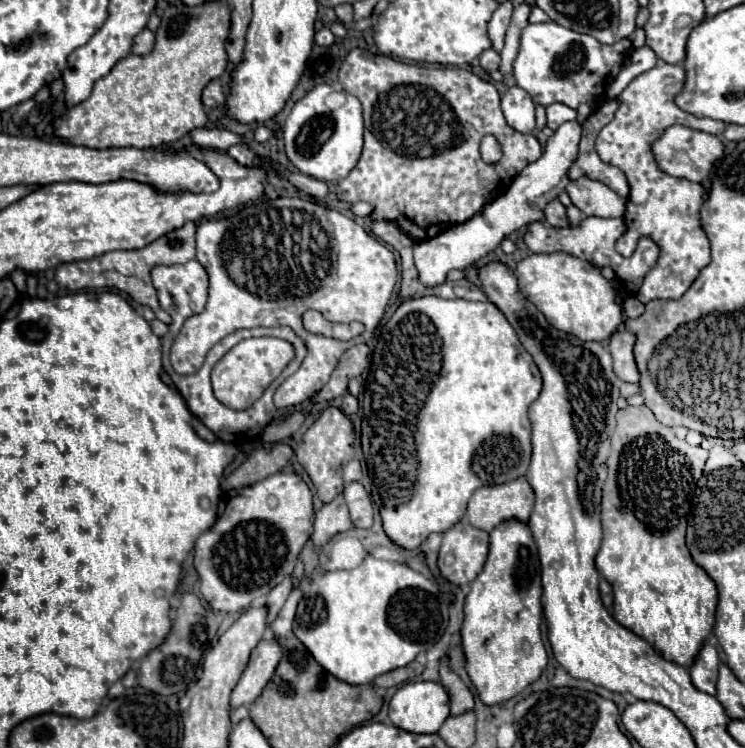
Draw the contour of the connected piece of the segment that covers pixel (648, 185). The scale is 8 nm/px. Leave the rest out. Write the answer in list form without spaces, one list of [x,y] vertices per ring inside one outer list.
[[[662,61],[654,69],[634,77],[630,81],[630,85],[616,97],[620,103],[618,111],[616,111],[614,119],[598,133],[598,139],[596,139],[596,151],[598,151],[600,159],[604,163],[620,167],[626,173],[628,185],[630,185],[630,197],[628,197],[628,205],[626,205],[626,233],[616,241],[616,247],[636,247],[640,235],[648,235],[660,247],[660,259],[658,259],[656,267],[644,277],[644,283],[642,283],[640,291],[636,293],[636,299],[640,299],[642,303],[648,303],[650,299],[680,299],[686,293],[686,289],[692,285],[692,281],[696,279],[698,271],[710,263],[710,243],[708,243],[706,233],[700,227],[700,205],[704,203],[704,195],[706,195],[704,187],[698,183],[692,183],[688,179],[678,179],[678,177],[670,177],[670,175],[662,173],[654,161],[652,149],[650,149],[650,145],[664,133],[664,129],[674,123],[686,125],[690,129],[704,129],[706,133],[712,133],[718,137],[722,135],[722,131],[726,127],[722,121],[698,119],[698,117],[682,111],[674,103],[676,93],[680,93],[684,87],[684,77],[686,77],[686,73],[684,73],[682,65],[670,65],[670,63],[662,63]]]

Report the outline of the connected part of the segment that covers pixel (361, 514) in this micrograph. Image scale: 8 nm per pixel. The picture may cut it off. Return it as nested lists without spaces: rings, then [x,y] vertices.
[[[348,483],[344,487],[344,499],[348,503],[350,519],[354,527],[370,529],[372,527],[372,501],[366,489],[360,483]]]

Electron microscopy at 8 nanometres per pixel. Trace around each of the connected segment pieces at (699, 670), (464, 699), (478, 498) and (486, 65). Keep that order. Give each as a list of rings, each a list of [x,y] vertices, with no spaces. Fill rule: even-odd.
[[[706,643],[702,647],[702,651],[698,653],[694,665],[688,669],[694,687],[700,689],[700,691],[704,691],[704,693],[708,693],[708,695],[716,695],[718,665],[720,665],[718,651],[710,643]]]
[[[444,659],[442,667],[440,667],[440,683],[442,683],[442,687],[446,689],[446,693],[450,697],[450,717],[462,715],[462,713],[466,713],[474,707],[472,693],[468,691],[464,681],[456,673],[450,671],[448,659]]]
[[[518,477],[504,485],[480,487],[468,503],[468,521],[482,529],[492,531],[496,525],[516,519],[528,523],[534,509],[534,491],[526,477]]]
[[[488,49],[480,55],[480,67],[488,73],[492,71],[498,71],[498,65],[500,65],[500,55],[494,51],[494,49]]]

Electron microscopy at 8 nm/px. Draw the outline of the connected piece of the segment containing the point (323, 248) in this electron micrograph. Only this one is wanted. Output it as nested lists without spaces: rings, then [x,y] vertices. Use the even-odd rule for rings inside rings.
[[[300,197],[260,201],[242,207],[230,217],[204,219],[196,229],[196,245],[196,261],[208,273],[208,303],[204,313],[190,317],[182,325],[170,353],[172,367],[180,375],[198,371],[206,353],[238,329],[290,325],[304,339],[308,355],[302,367],[276,389],[274,405],[278,409],[294,407],[314,397],[328,383],[340,355],[348,347],[372,337],[398,279],[390,249],[368,235],[354,219]],[[308,309],[324,311],[324,317],[336,319],[336,323],[364,323],[362,337],[338,341],[306,331],[302,327],[302,315]]]

